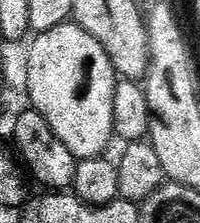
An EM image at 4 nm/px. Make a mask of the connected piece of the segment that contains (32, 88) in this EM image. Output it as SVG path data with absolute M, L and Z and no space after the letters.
M66 22L32 37L27 62L28 103L32 111L47 118L55 138L76 160L106 155L105 147L114 139L113 99L118 79L103 46L77 24Z

